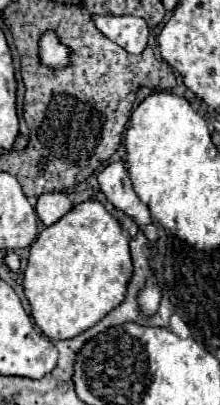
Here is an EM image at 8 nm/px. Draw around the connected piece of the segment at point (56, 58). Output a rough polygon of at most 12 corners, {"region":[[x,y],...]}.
{"region":[[45,33],[39,55],[47,67],[65,67],[69,49],[57,35]]}

